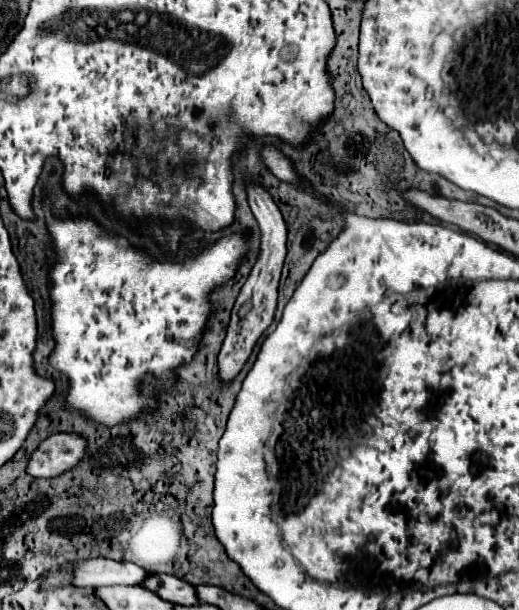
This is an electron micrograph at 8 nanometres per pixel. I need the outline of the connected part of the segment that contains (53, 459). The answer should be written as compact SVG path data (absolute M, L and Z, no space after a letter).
M52 434L32 454L28 474L34 478L56 478L76 468L88 452L88 442L80 434Z

